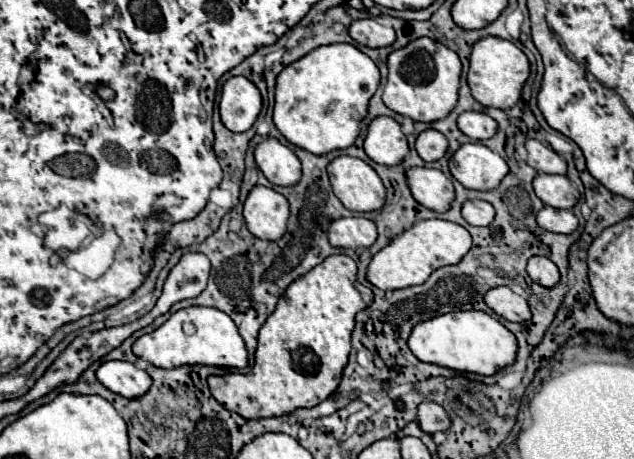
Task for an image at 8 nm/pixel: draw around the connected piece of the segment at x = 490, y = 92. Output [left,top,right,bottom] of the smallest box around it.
[467,37,529,109]

